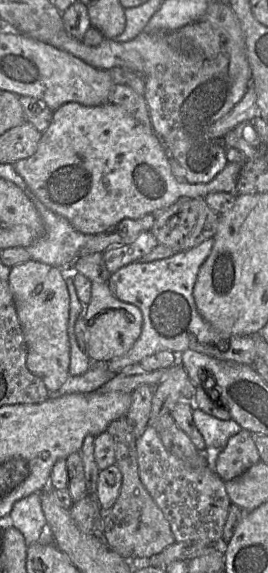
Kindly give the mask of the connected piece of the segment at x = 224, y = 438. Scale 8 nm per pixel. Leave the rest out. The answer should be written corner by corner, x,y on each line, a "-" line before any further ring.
195,406
193,420
206,444
204,452
208,466
216,473
216,461
219,454
226,447
228,440
243,428
232,418
230,420
220,420

